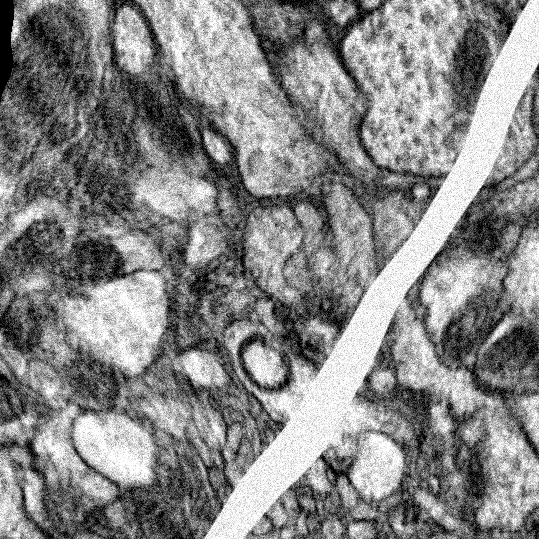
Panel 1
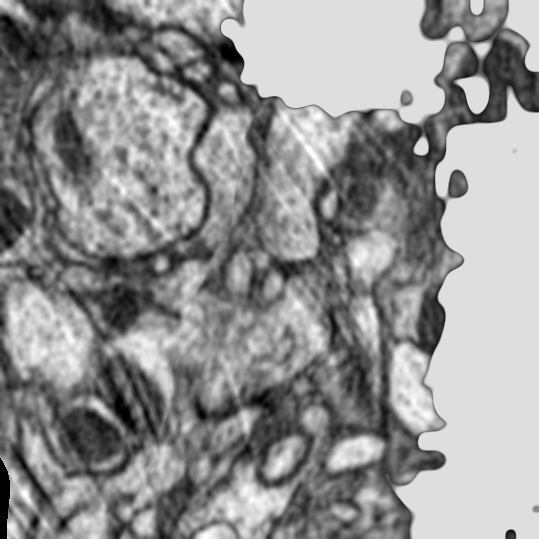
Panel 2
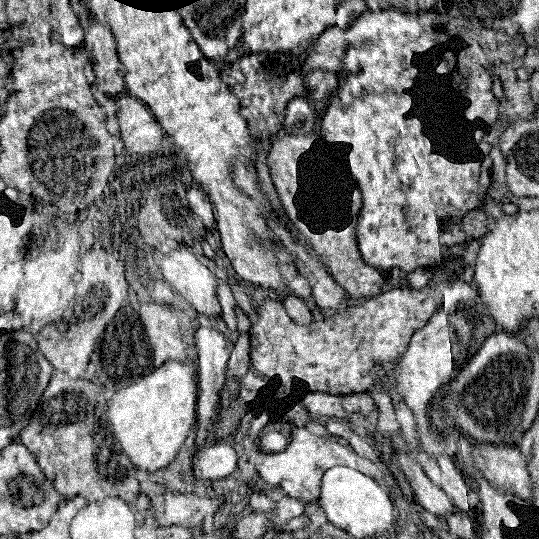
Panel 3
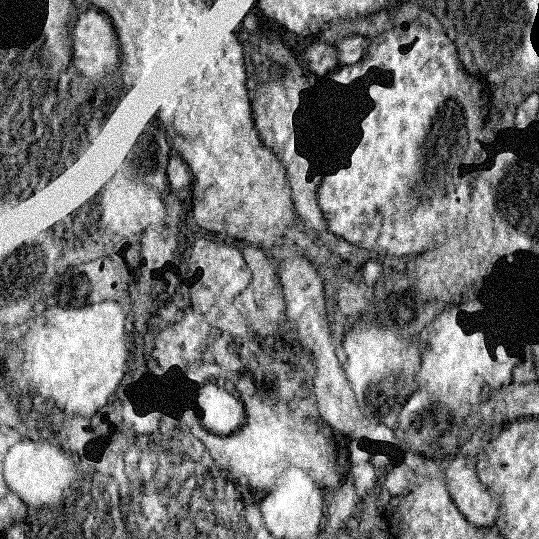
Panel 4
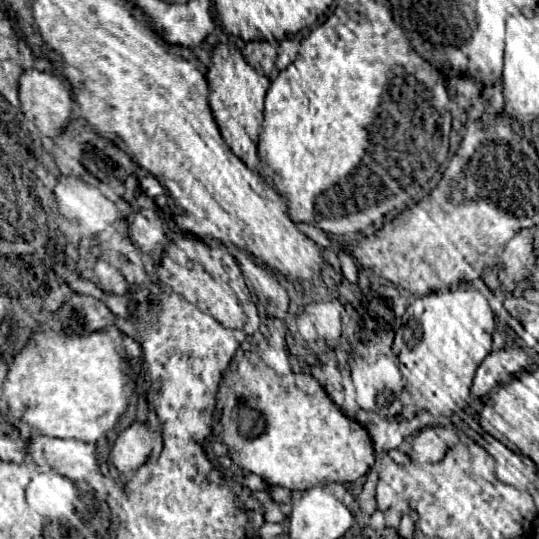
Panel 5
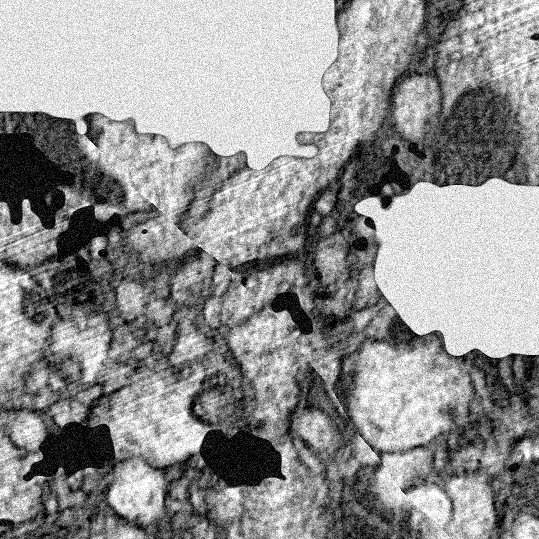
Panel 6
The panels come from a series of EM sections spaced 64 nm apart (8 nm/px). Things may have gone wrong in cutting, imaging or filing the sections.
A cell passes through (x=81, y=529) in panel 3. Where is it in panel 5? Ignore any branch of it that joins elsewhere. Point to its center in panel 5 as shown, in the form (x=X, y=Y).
(x=51, y=495)

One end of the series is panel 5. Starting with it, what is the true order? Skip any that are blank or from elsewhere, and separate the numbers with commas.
5, 6, 4, 1, 2, 3

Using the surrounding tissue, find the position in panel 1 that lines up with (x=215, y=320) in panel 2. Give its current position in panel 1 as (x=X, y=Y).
(x=363, y=230)

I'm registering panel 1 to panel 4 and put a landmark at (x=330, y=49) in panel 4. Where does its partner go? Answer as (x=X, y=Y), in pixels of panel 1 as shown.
(x=348, y=0)

